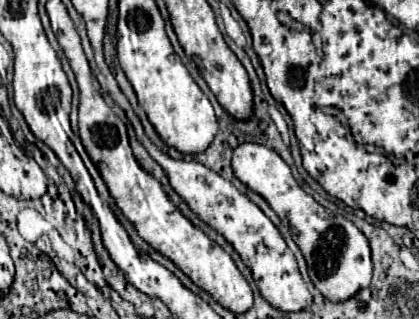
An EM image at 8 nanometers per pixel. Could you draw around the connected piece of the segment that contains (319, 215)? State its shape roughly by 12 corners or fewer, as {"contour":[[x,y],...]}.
{"contour":[[264,144],[234,150],[236,178],[296,228],[330,302],[368,288],[366,236],[330,214]]}

